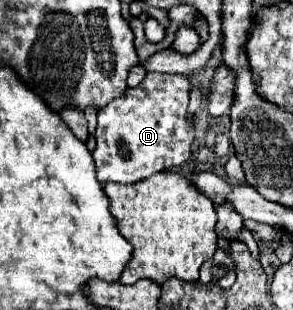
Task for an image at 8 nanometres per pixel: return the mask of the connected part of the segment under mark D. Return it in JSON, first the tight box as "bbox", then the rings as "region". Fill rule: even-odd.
{"bbox":[93,73,195,183],"region":[[[147,73],[141,85],[125,89],[125,97],[117,97],[97,113],[95,139],[97,147],[93,159],[97,165],[97,179],[101,183],[135,183],[153,173],[181,167],[191,157],[191,145],[195,139],[195,119],[189,115],[189,89],[191,79],[187,75],[167,75],[167,73]]]}

